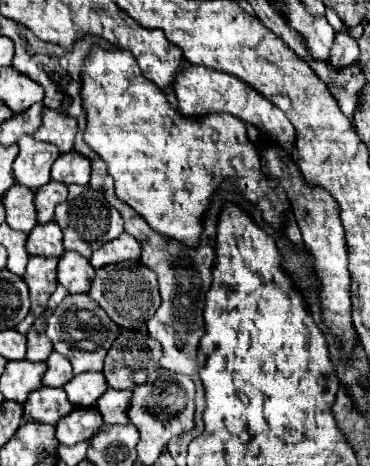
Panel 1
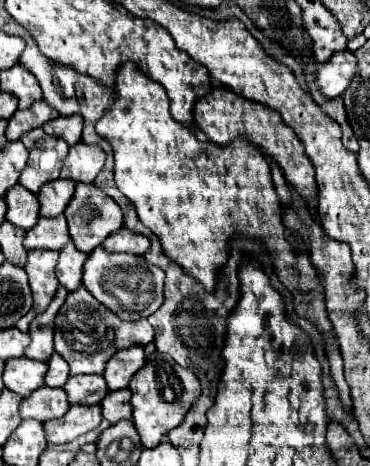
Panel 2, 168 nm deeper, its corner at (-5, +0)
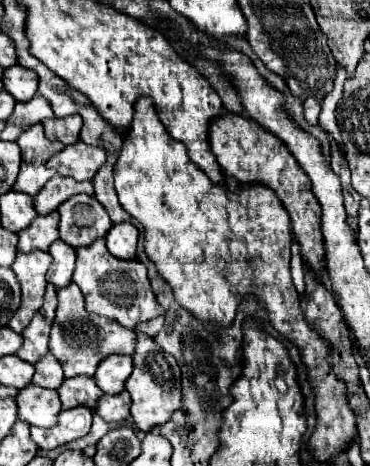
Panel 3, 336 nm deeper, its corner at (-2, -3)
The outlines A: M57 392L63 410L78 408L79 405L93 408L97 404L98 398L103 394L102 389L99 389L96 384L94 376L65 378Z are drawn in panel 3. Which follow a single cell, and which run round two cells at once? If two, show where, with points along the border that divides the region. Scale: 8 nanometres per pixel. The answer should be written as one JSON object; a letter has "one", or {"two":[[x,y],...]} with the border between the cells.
{"A":"one"}

